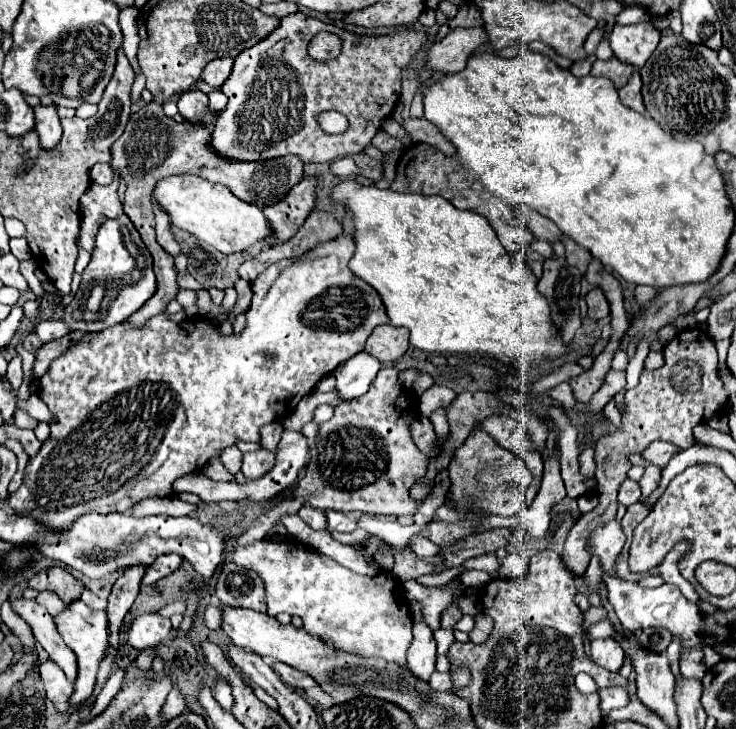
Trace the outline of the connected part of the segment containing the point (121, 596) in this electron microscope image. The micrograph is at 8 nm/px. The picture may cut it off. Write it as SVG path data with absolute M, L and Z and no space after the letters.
M145 566L123 570L119 580L113 584L113 590L109 594L109 604L105 608L107 622L109 622L109 648L107 648L105 656L115 658L119 652L119 626L121 626L125 614L129 612L131 604L137 598L143 572L145 572Z

